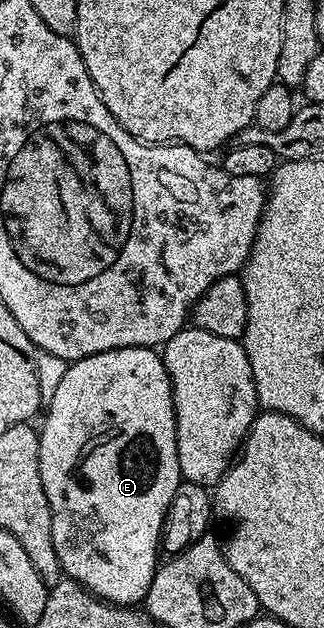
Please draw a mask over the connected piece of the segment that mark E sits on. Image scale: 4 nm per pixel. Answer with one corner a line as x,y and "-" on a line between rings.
117,348
73,361
67,367
56,395
46,408
44,430
38,438
38,465
40,482
44,486
44,494
48,498
48,506
52,514
52,546
56,546
56,558
60,558
63,573
69,579
83,584
99,600
123,606
141,605
146,599
148,590
152,586
152,578
160,564
158,556
160,557
160,541
164,535
166,511
172,502
172,494
176,494
176,486
183,483
180,462
176,454
174,395
170,385
170,375
161,355
154,348

